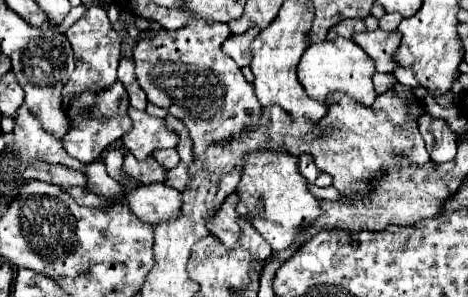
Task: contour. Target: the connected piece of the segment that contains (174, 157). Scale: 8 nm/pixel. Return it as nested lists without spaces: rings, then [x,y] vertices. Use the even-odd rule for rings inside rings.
[[[175,148],[158,150],[156,153],[154,151],[152,155],[156,158],[157,162],[166,170],[176,167],[180,161],[180,157]]]

